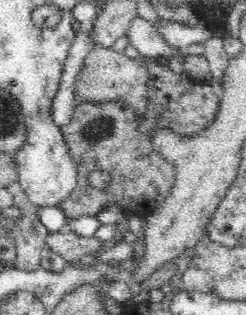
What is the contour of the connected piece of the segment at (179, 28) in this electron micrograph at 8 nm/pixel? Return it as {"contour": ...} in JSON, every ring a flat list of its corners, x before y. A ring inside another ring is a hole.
{"contour":[[161,19,156,27,167,44,180,50,191,44,205,43,213,37,211,29,203,21,189,27,179,21]]}

